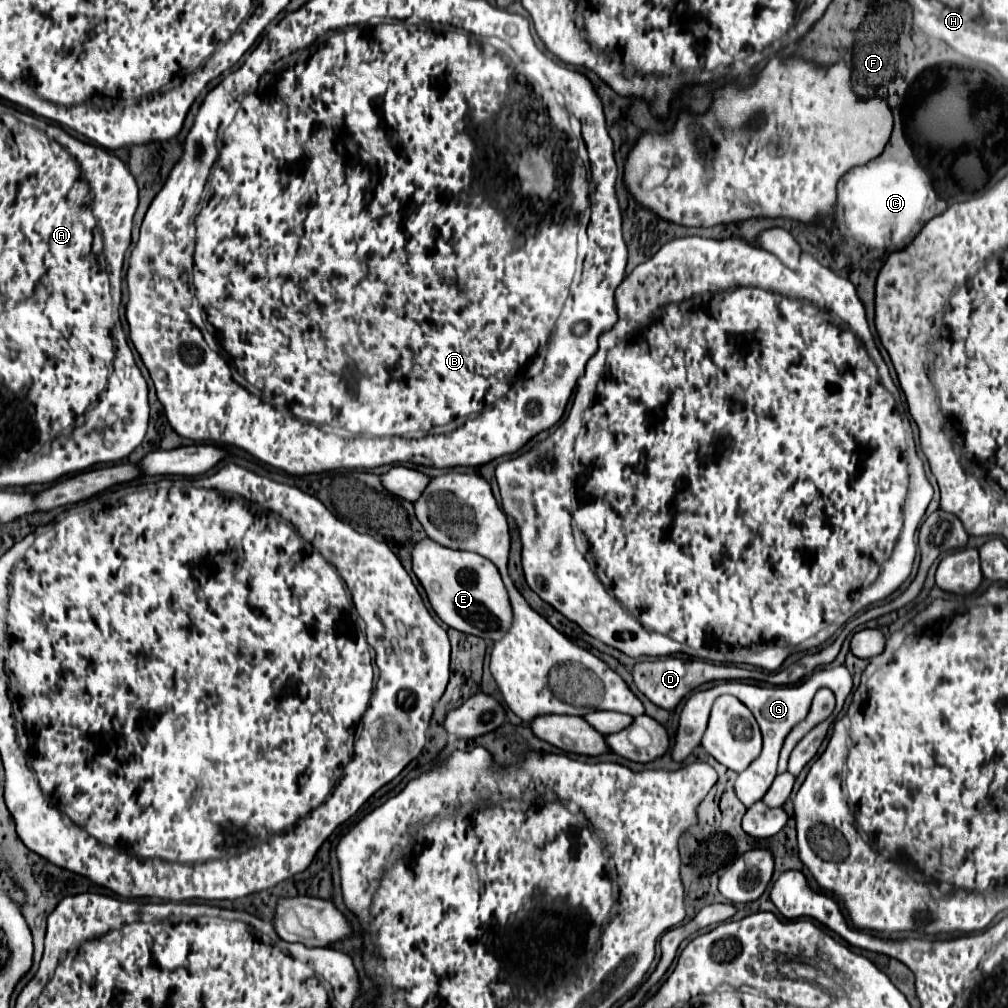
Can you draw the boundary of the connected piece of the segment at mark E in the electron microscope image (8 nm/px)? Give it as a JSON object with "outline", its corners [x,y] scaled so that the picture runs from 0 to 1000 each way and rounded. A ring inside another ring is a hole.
{"outline":[[[422,533],[410,539],[410,568],[418,576],[430,606],[445,622],[483,636],[497,634],[507,618],[505,592],[493,563],[481,553],[467,547],[453,547]]]}

